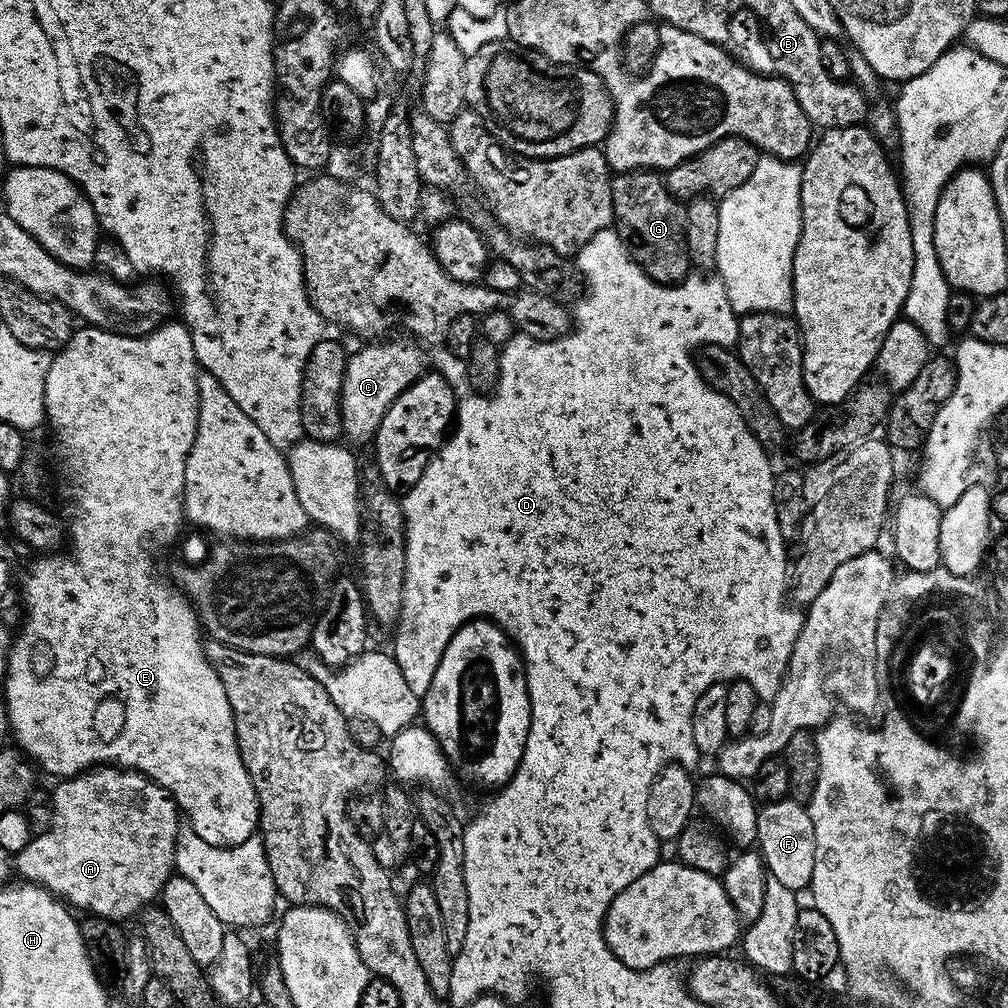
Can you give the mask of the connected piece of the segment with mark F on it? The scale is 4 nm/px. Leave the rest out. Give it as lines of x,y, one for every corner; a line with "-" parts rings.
791,798
764,804
758,811
756,844
771,879
782,882
782,886
797,894
811,885
814,874
814,822
810,822
805,805

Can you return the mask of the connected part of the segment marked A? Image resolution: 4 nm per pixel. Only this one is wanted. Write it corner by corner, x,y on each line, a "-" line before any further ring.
97,766
88,769
87,772
79,772
76,776
61,779
56,792
51,793
52,820
50,830
33,835
32,841
20,852
15,853
14,868
21,872
25,881
31,882
41,888
48,889
61,901
67,902
73,909
88,908
93,916
105,916
108,920
124,922
127,916
135,917
145,906
151,905
159,897
160,891
169,876
173,875
176,863
176,838
182,831
182,816
176,806
176,801
160,784
143,776
140,772
125,770
119,766

